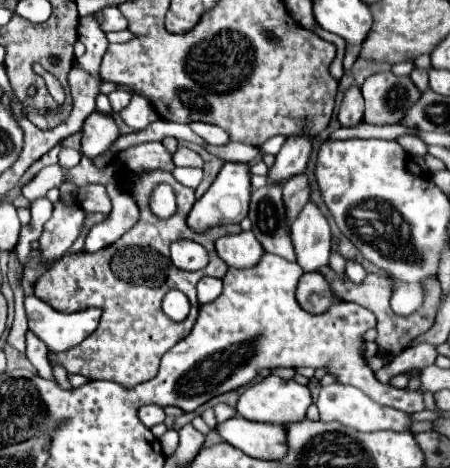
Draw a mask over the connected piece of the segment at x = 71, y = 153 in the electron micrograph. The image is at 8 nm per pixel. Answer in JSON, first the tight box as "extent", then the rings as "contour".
{"extent":[60,149,82,171],"contour":[[[62,149],[60,151],[60,167],[64,171],[70,171],[70,169],[74,169],[80,163],[80,157],[82,155],[78,151],[74,151],[74,149]]]}

